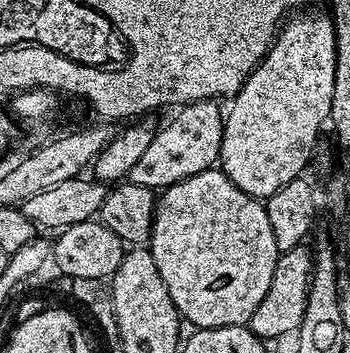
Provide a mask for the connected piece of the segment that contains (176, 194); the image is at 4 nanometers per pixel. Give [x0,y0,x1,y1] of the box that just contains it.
[149,167,279,329]

